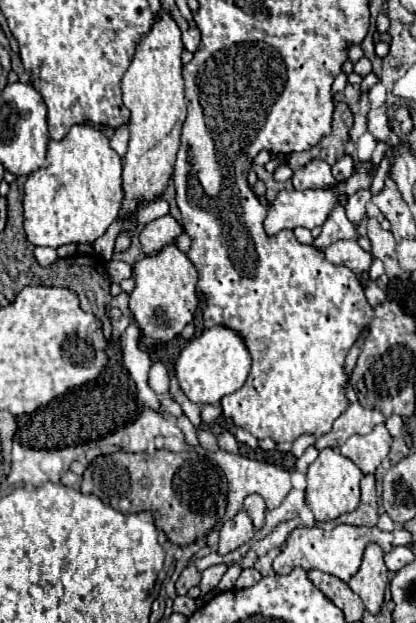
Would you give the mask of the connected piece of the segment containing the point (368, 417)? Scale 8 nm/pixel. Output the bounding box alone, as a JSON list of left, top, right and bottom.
[315,403,385,447]

